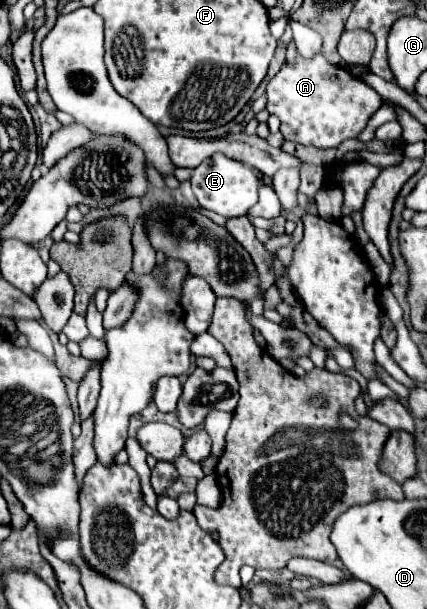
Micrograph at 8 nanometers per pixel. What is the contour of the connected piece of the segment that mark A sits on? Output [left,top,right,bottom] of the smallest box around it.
[266,55,382,149]

